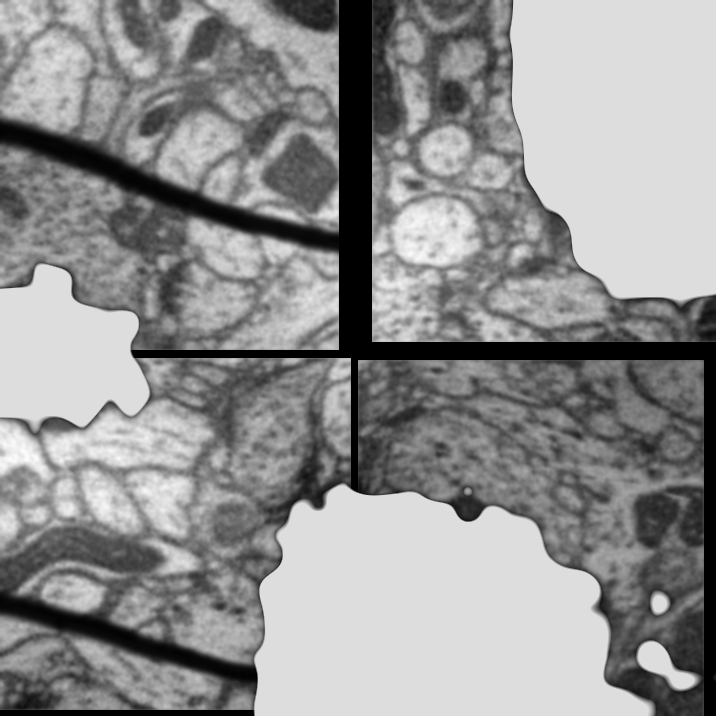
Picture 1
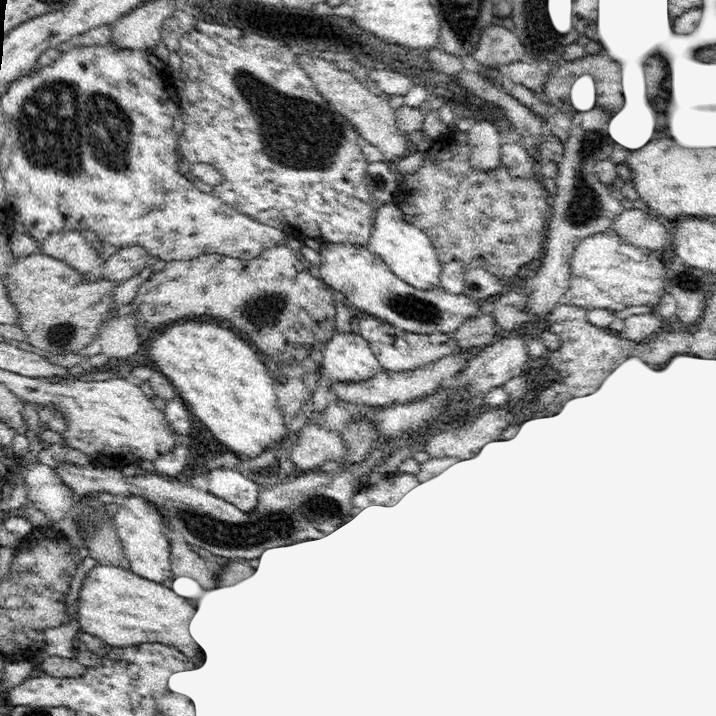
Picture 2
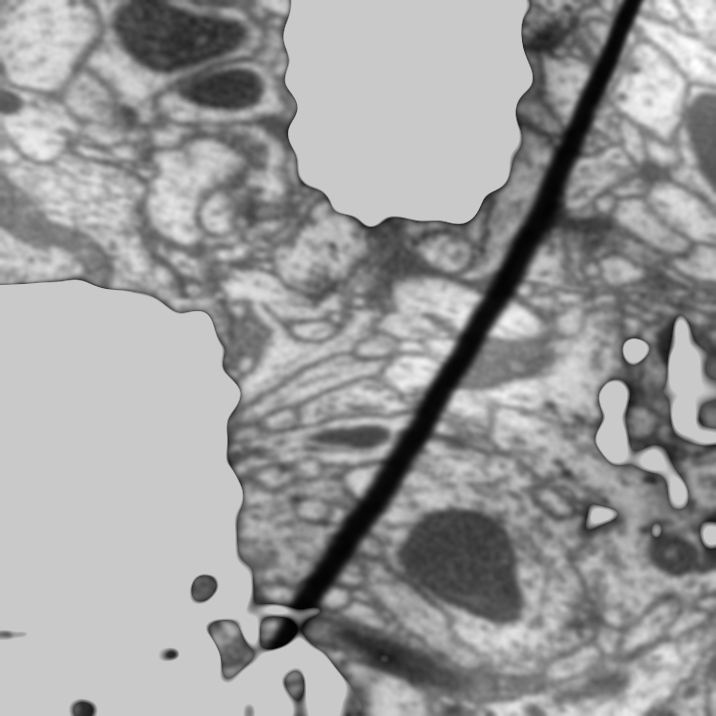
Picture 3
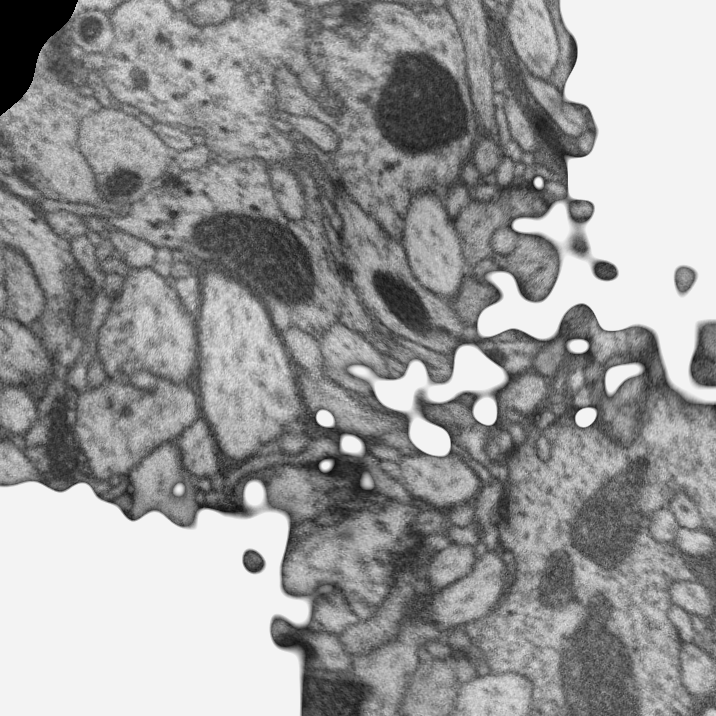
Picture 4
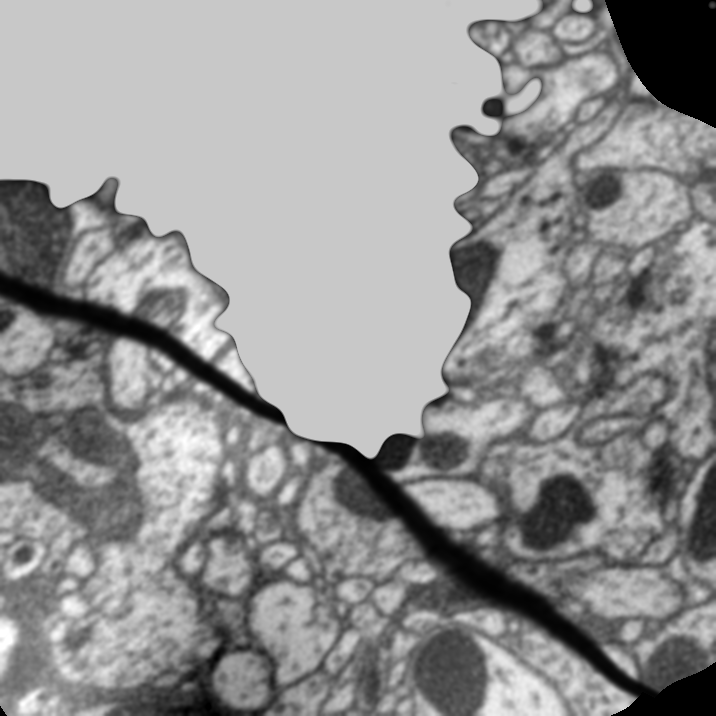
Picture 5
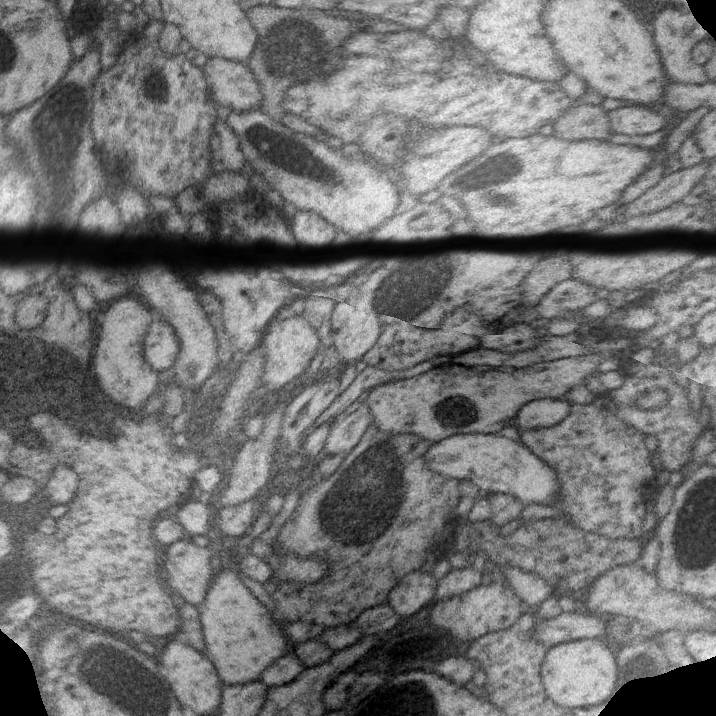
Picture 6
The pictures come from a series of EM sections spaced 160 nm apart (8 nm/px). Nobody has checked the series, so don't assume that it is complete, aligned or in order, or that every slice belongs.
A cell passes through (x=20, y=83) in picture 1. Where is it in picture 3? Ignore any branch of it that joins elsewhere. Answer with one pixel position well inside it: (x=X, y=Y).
(x=42, y=27)

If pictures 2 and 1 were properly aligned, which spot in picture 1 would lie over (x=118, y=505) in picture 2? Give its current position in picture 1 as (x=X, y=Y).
(x=199, y=541)

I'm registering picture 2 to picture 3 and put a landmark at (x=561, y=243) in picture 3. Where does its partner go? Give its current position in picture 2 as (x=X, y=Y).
(x=93, y=420)

